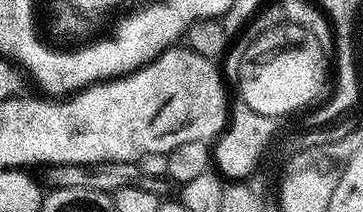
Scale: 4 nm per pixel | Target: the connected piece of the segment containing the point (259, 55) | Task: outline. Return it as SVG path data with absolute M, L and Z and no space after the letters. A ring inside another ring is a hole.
M280 25L266 31L250 43L240 60L239 100L260 115L283 119L295 109L304 109L317 100L324 85L324 61L326 55L322 47L302 27ZM313 100L313 101L312 101ZM312 101L312 102L311 102Z

